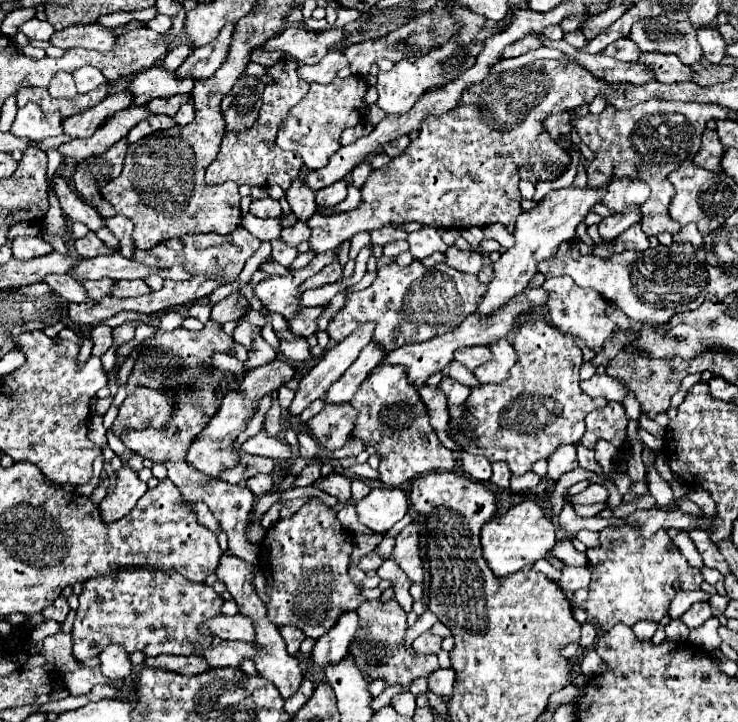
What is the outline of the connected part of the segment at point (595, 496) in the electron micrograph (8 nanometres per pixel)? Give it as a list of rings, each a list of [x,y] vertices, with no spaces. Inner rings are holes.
[[[599,483],[589,485],[585,491],[573,495],[571,503],[581,503],[581,505],[593,505],[593,503],[605,503],[607,501],[607,489]]]

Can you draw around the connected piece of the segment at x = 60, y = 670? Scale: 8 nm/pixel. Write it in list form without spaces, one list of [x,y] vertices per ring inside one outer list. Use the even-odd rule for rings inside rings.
[[[61,631],[57,635],[45,637],[41,655],[47,659],[43,667],[51,675],[51,679],[63,683],[65,689],[73,697],[87,695],[93,685],[105,683],[111,685],[111,681],[103,677],[99,665],[97,667],[85,667],[83,663],[79,663],[75,659],[71,647],[73,647],[71,633]]]

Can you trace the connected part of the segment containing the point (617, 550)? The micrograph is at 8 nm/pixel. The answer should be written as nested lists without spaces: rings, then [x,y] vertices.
[[[635,525],[601,529],[599,547],[589,547],[587,559],[591,585],[585,609],[601,631],[609,631],[617,623],[633,627],[639,619],[659,623],[679,591],[701,589],[703,583],[701,571],[687,563],[665,529],[659,529],[651,537],[643,537]]]

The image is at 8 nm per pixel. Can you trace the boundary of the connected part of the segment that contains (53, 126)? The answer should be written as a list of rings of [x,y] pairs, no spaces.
[[[27,103],[17,111],[11,133],[17,137],[27,137],[31,141],[43,141],[55,135],[61,135],[61,117],[59,113],[43,113],[37,105]]]

